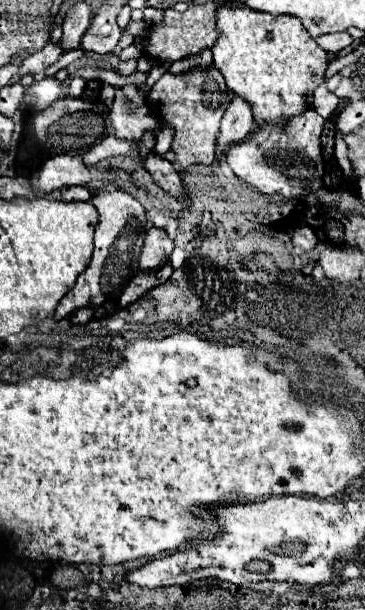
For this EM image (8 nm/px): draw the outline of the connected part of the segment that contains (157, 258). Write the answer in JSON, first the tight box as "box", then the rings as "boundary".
{"box":[139,226,173,270],"boundary":[[[153,226],[151,230],[147,230],[143,248],[141,248],[141,258],[139,258],[141,270],[159,268],[169,260],[171,252],[173,252],[173,240],[167,236],[165,230]]]}

